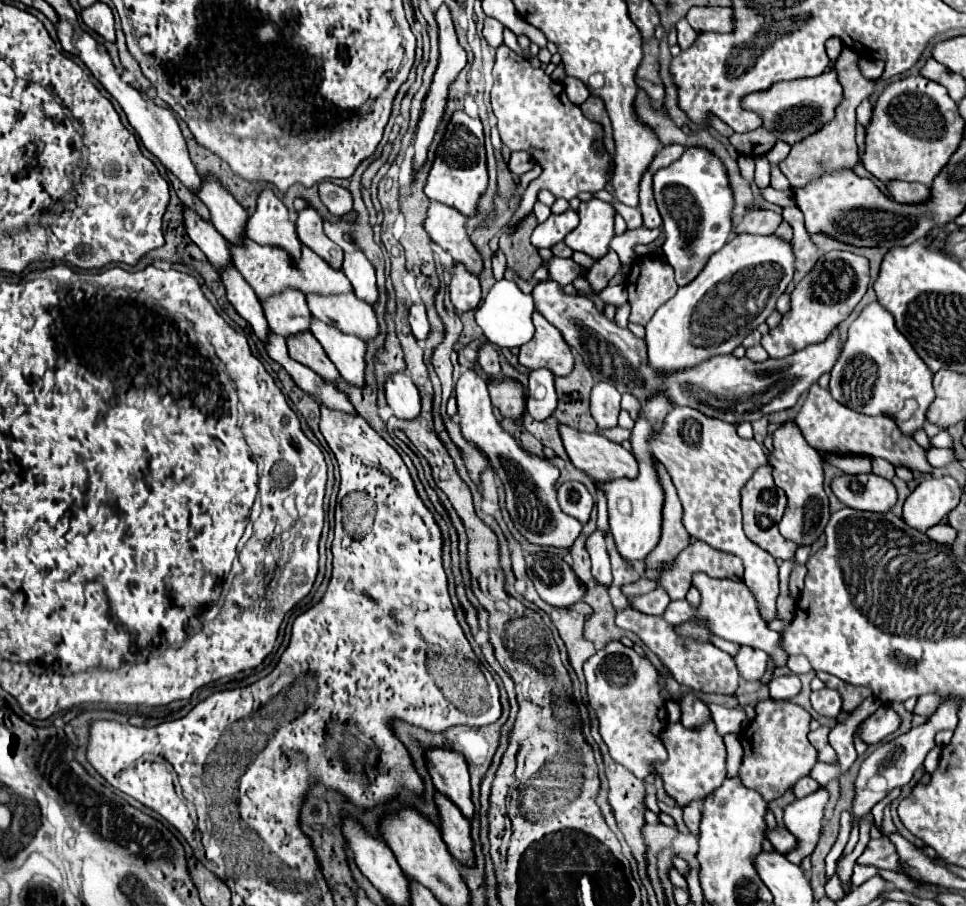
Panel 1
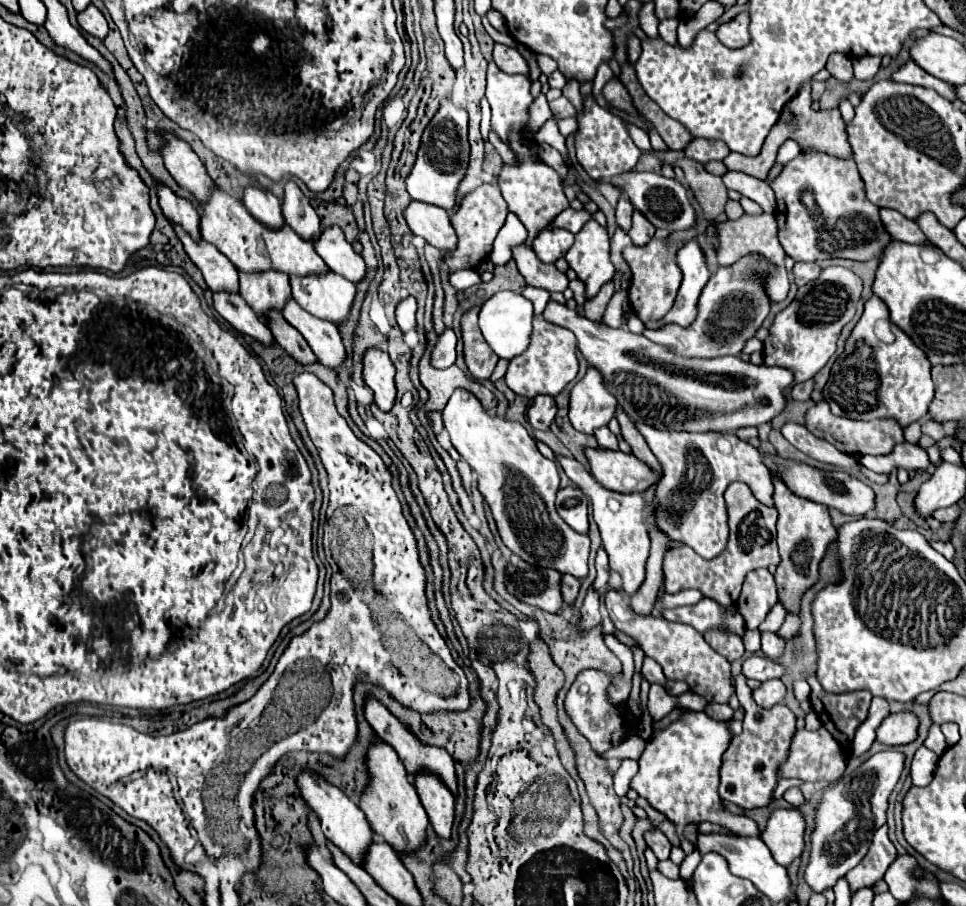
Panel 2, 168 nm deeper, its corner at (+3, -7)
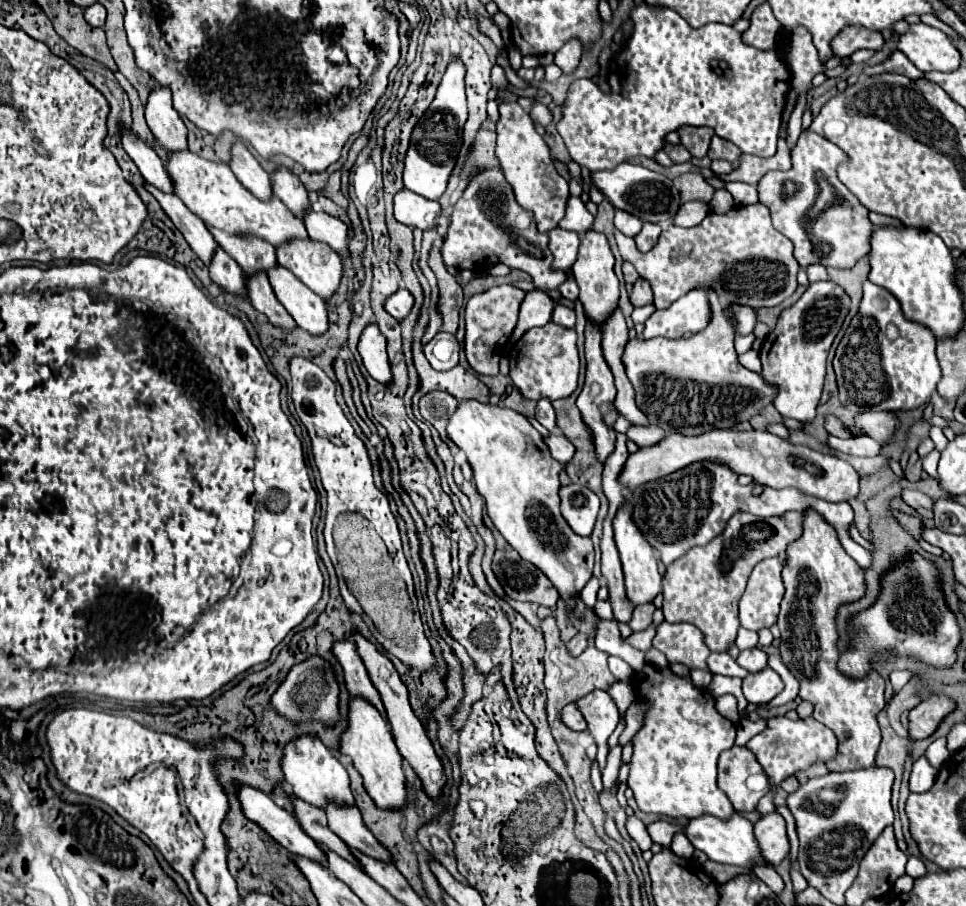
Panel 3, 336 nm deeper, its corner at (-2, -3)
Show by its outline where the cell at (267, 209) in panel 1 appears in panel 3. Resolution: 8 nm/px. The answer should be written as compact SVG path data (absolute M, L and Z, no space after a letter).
M237 142L233 146L233 158L231 158L231 170L237 176L237 180L259 200L269 202L275 194L273 194L273 186L271 186L271 178L269 174L261 168L261 164L255 160L255 156L241 144Z

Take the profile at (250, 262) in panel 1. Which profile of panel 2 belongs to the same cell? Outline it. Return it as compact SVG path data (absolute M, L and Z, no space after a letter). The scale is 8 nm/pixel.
M214 186L210 198L200 204L200 236L212 242L230 262L242 272L262 272L262 270L280 270L284 274L322 274L328 270L324 260L314 252L308 240L302 240L288 224L282 228L268 228L262 222L254 220L244 208L242 200L230 196L228 192Z

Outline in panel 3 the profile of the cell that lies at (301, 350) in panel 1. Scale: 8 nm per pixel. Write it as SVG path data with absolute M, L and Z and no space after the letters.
M257 276L257 280L247 280L247 294L253 308L263 312L273 326L285 330L297 328L295 320L289 316L289 312L285 312L283 304L277 300L267 276Z

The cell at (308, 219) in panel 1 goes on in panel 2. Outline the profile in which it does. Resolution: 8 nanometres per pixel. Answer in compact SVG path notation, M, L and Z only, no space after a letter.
M294 180L284 184L284 198L282 198L282 216L288 226L296 228L296 232L304 240L312 240L320 234L320 218L316 210L310 206L310 200L302 194Z

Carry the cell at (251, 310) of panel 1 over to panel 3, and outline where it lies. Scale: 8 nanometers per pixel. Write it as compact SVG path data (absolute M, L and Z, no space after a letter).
M145 184L145 188L151 190L151 194L157 198L157 202L165 210L165 214L175 224L175 228L185 236L187 244L201 258L201 262L205 266L211 266L211 260L213 260L219 244L213 238L213 234L209 232L209 228L205 226L205 222L201 222L193 212L189 212L189 208L177 196L163 194L157 188L153 188L151 184Z

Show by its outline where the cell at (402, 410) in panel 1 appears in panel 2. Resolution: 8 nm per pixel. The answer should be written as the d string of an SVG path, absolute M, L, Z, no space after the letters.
M370 348L364 352L364 382L372 388L374 392L374 402L388 412L394 406L396 400L396 384L394 384L394 364L390 356L378 348Z

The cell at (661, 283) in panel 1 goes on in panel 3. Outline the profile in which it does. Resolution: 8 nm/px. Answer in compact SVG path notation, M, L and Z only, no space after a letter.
M765 204L735 206L727 214L709 212L707 218L693 228L679 228L675 224L669 224L649 252L641 252L635 246L635 240L621 234L619 230L615 230L615 238L617 238L617 246L623 260L631 262L637 268L639 276L651 284L653 304L657 310L667 308L673 300L681 298L685 292L689 292L689 288L695 288L695 286L715 288L721 298L721 304L749 304L753 308L777 306L797 290L799 264L793 258L793 244L789 238L785 238L781 232L773 228L771 212Z

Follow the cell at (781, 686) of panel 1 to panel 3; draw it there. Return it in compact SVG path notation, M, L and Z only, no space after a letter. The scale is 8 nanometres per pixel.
M765 668L757 674L749 674L743 680L743 694L753 704L767 704L783 690L783 680L771 668Z

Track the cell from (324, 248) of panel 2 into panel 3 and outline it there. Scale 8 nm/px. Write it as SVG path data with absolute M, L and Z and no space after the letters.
M311 208L303 216L303 222L311 240L331 246L341 258L349 256L349 230L339 218L329 216L319 208Z

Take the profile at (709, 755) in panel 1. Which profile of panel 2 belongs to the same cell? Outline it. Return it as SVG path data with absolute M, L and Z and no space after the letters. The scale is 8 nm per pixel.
M684 710L678 720L650 736L638 760L640 768L630 782L630 788L676 826L712 822L740 836L760 836L752 818L728 812L718 796L722 754L726 752L730 740L732 732L728 728L728 720L720 722L710 718L706 712Z

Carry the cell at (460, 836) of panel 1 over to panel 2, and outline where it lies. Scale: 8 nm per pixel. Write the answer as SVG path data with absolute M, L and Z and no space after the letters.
M420 772L420 776L414 776L414 786L436 834L442 838L450 838L450 830L454 822L452 792L448 792L448 788L444 788L444 784L436 780L436 776L428 776L426 772Z

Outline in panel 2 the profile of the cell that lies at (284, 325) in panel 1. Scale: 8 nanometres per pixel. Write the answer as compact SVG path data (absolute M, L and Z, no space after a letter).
M276 270L258 274L240 272L240 294L258 316L264 316L270 310L282 310L292 296L288 276Z

